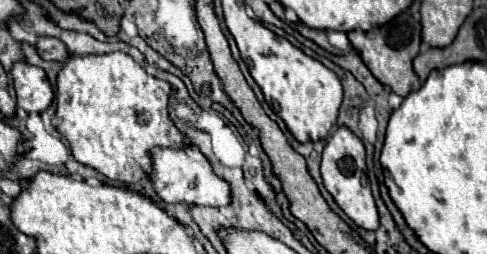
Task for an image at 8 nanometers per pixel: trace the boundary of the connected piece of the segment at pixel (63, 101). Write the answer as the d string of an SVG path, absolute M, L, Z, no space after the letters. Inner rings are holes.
M109 52L109 54L87 54L87 56L67 56L63 68L57 74L57 108L55 122L57 132L69 142L73 158L107 176L113 182L135 184L149 176L151 172L151 156L149 150L153 146L165 148L183 148L185 136L179 134L175 124L169 118L169 92L171 86L149 76L131 56L125 52ZM147 112L147 124L141 122L141 114Z

